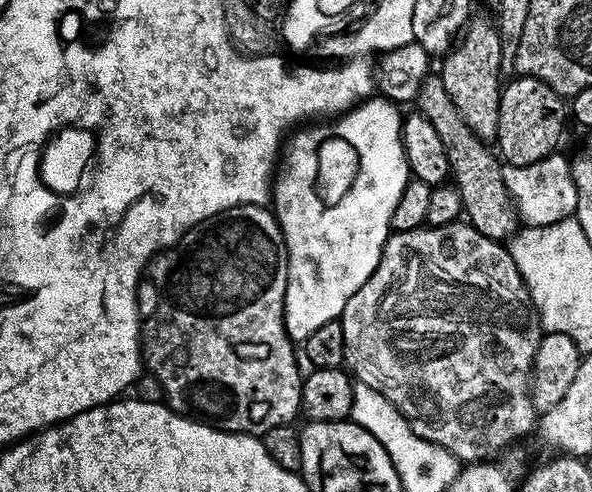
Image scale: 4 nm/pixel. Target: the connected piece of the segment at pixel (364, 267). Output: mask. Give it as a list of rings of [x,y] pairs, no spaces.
[[[371,96],[333,120],[326,120],[321,124],[303,125],[301,128],[293,131],[293,133],[295,132],[294,135],[292,135],[293,133],[289,135],[288,145],[280,158],[280,169],[272,182],[272,213],[278,219],[278,226],[286,238],[286,251],[288,251],[286,330],[290,334],[291,339],[304,340],[308,336],[312,336],[312,332],[316,332],[316,328],[341,319],[342,309],[348,304],[348,300],[352,300],[352,296],[364,285],[368,280],[368,276],[372,276],[372,272],[376,272],[376,264],[380,264],[382,249],[392,233],[390,229],[392,212],[396,212],[396,203],[400,200],[400,192],[404,192],[407,182],[412,177],[410,165],[406,163],[404,148],[402,147],[403,115],[401,113],[398,114],[398,110],[399,107],[386,97]]]

